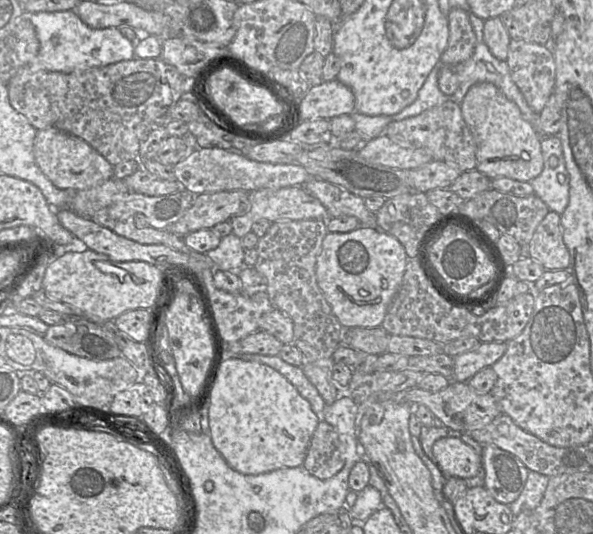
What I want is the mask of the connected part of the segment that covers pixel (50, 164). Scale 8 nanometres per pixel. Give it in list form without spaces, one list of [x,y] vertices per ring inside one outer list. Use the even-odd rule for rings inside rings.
[[[54,127],[37,130],[33,153],[36,164],[58,188],[74,193],[113,178],[113,167],[86,141]]]

